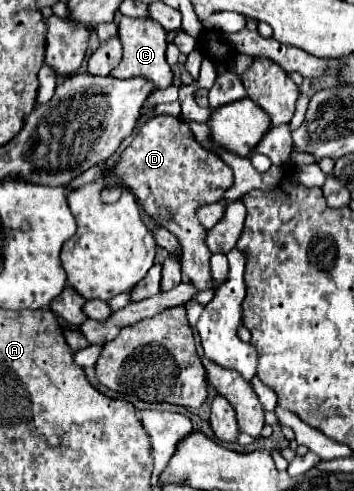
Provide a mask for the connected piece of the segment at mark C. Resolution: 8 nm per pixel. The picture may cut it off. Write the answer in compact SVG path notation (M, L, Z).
M122 18L120 24L118 24L118 36L122 40L122 46L124 46L124 56L122 56L122 62L118 64L118 68L114 68L110 72L110 76L114 78L134 78L134 76L142 76L142 78L148 78L156 90L164 90L168 86L174 84L174 72L170 68L170 64L166 62L166 36L168 32L158 24L158 22L152 22L152 20L140 20L140 18Z

